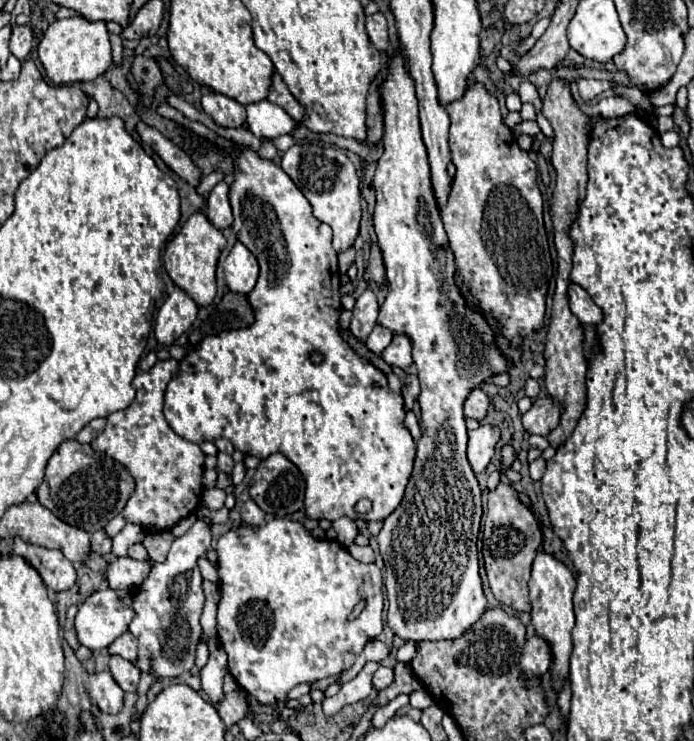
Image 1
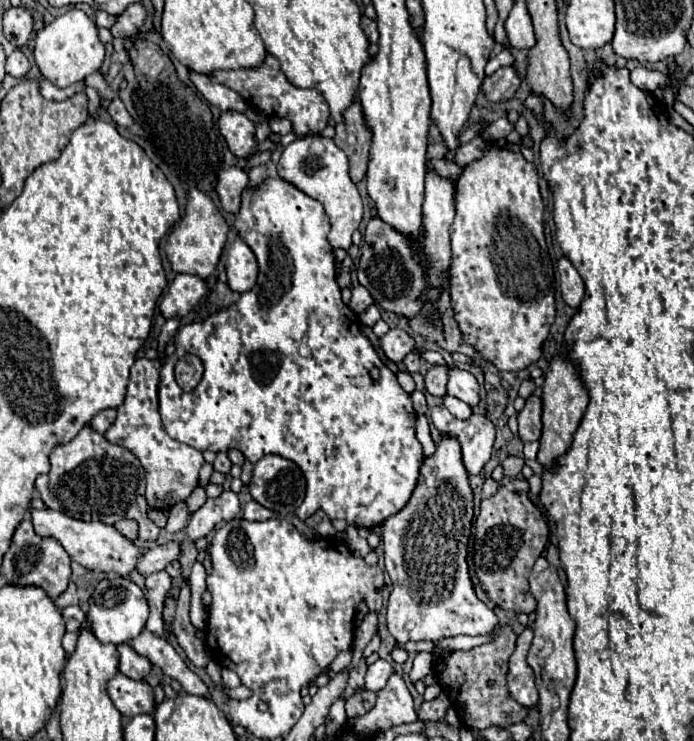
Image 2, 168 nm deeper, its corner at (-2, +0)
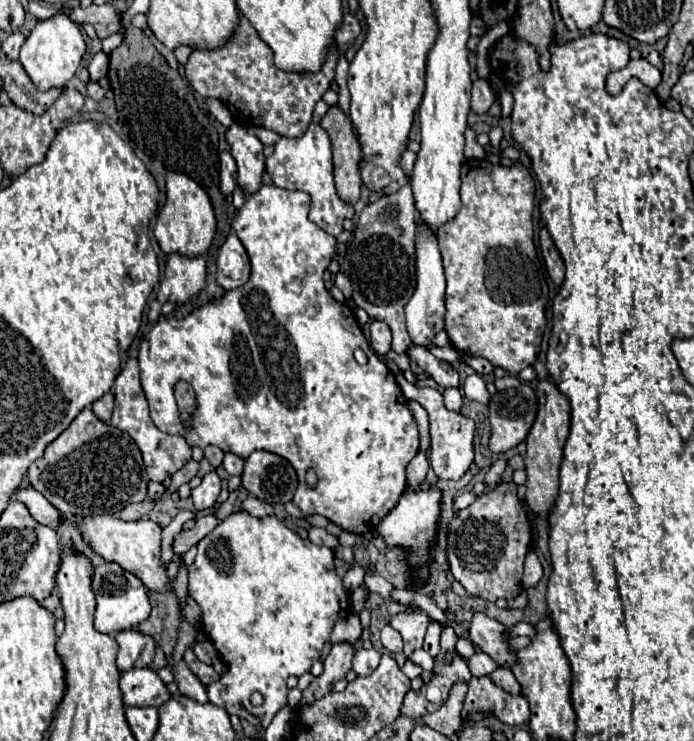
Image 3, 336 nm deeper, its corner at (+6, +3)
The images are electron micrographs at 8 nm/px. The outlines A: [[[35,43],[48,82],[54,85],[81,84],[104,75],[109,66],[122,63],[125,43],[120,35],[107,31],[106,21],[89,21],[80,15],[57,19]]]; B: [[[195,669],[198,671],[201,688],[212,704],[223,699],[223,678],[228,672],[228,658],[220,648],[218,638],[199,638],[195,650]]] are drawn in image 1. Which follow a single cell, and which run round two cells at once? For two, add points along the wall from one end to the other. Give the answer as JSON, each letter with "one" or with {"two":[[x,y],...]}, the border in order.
{"A":{"two":[[110,34],[108,38],[113,62]]},"B":{"two":[[206,639],[208,657],[205,664],[198,671]]}}

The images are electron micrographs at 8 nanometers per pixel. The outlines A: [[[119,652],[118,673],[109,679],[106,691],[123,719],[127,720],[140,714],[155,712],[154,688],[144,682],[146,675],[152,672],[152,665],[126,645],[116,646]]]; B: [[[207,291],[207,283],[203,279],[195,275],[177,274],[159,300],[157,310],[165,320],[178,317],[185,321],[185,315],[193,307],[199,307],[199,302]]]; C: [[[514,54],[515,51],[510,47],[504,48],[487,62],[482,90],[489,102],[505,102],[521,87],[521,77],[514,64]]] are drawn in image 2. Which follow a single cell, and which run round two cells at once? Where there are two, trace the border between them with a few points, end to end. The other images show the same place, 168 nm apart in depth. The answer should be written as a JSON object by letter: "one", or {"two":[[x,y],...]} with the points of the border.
{"A":{"two":[[118,672],[120,671],[135,680],[143,681]]},"B":"one","C":{"two":[[513,64],[500,66],[486,76]]}}

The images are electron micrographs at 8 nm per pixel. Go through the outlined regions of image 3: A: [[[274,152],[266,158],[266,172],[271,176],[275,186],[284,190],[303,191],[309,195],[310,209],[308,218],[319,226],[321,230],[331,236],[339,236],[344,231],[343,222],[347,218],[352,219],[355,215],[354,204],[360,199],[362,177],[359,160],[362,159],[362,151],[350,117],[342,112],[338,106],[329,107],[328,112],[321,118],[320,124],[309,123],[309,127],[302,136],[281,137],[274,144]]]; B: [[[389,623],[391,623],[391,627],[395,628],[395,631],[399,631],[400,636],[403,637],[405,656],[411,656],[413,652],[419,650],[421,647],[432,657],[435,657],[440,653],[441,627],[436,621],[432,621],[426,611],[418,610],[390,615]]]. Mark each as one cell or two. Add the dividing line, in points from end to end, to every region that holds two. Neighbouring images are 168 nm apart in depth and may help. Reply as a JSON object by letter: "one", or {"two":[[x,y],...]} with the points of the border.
{"A":{"two":[[320,124],[330,142],[335,191],[343,200],[352,205]]},"B":{"two":[[431,620],[426,628],[422,647]]}}

